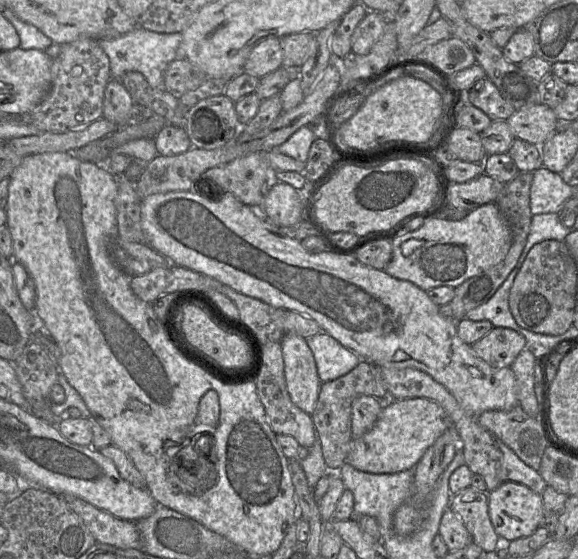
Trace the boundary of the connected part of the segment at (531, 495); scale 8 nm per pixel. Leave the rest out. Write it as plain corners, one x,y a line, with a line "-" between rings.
505,482
488,492
488,513
503,542
530,536
545,518
542,496
516,482

